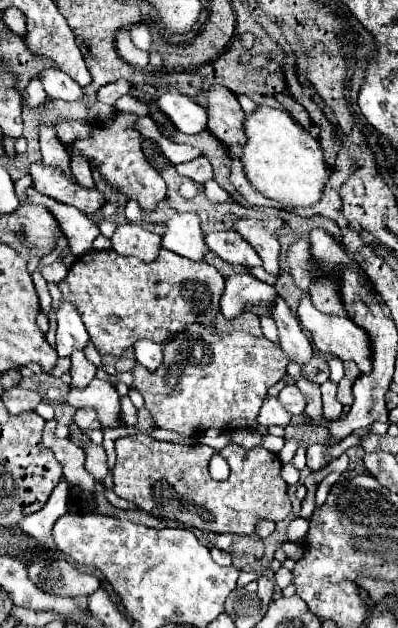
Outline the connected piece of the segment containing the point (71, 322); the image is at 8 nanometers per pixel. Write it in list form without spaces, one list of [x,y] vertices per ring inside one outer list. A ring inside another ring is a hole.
[[[61,300],[55,310],[55,318],[57,318],[57,354],[59,356],[71,356],[71,352],[87,346],[89,334],[85,330],[85,324],[79,312],[75,312],[73,304],[67,304],[65,300]]]

